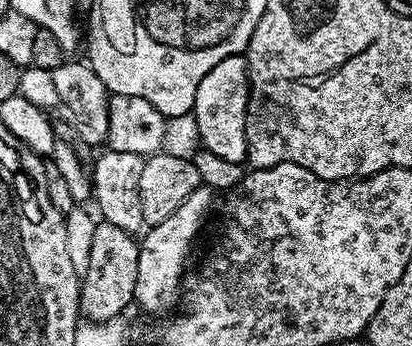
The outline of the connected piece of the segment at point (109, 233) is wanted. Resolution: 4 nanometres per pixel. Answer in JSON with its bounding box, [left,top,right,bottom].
[79,220,139,322]

